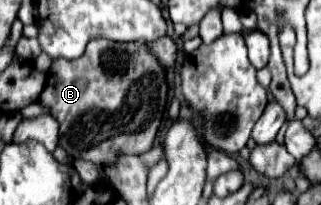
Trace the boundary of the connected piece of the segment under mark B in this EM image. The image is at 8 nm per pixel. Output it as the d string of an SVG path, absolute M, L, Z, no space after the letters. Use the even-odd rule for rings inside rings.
M98 37L98 39L92 39L86 45L86 51L84 51L82 57L78 57L74 61L56 59L52 63L52 67L48 71L46 87L44 87L38 103L44 105L50 111L50 115L60 123L60 147L64 147L72 159L84 159L84 161L96 163L100 167L108 167L108 165L114 165L118 161L118 157L122 157L122 155L142 155L142 153L146 153L146 151L152 149L156 131L158 131L160 121L162 121L162 113L164 113L164 107L166 107L166 75L164 75L162 65L158 63L158 59L154 59L154 55L150 55L146 51L146 45L142 45L142 43L114 43L110 39Z

